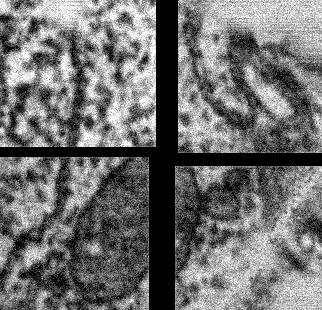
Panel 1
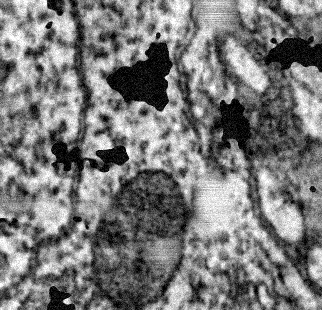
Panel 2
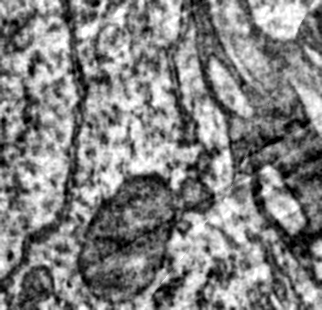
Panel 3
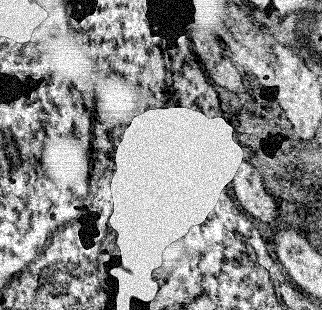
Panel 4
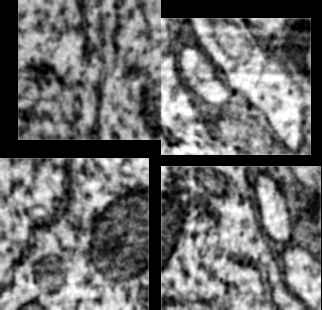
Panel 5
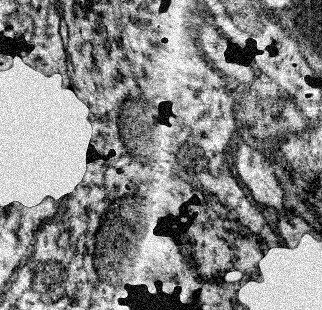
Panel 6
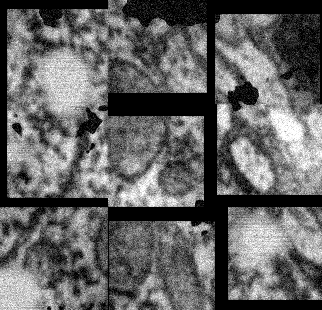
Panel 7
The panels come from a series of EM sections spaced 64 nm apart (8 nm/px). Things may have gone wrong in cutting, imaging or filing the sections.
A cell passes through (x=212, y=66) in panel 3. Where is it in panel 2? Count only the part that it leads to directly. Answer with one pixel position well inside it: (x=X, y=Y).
(x=243, y=63)

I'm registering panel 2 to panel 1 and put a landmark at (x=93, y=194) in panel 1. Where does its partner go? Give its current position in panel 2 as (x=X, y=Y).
(x=107, y=205)

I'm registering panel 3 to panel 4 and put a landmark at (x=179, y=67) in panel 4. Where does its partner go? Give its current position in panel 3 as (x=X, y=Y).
(x=188, y=94)

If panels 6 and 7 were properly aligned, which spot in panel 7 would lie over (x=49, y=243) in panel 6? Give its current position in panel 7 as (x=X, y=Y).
(x=48, y=229)

